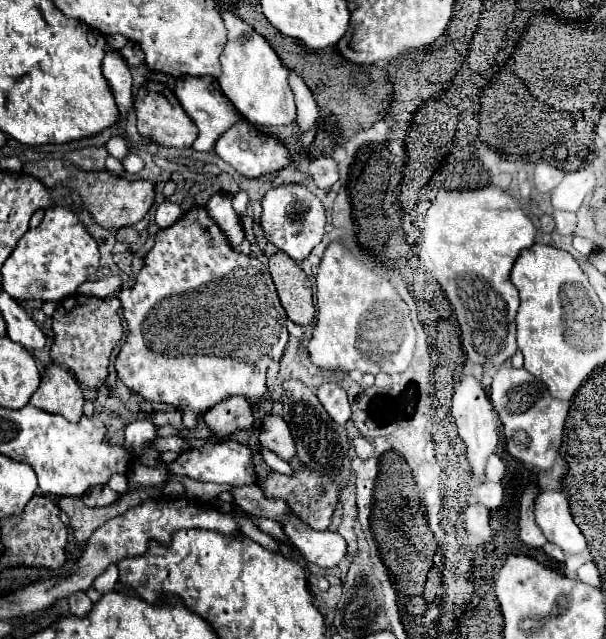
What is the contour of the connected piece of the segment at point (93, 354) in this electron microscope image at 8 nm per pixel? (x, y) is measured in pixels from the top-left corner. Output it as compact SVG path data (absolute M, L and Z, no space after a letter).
M75 293L65 301L57 303L53 315L55 341L51 347L51 361L57 365L67 365L77 377L77 381L85 383L91 389L97 389L99 385L105 383L111 349L117 345L117 341L123 335L117 303L119 303L117 297L97 299L97 297L85 297Z

